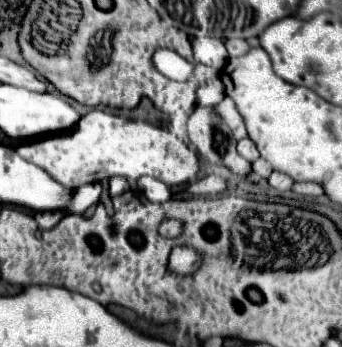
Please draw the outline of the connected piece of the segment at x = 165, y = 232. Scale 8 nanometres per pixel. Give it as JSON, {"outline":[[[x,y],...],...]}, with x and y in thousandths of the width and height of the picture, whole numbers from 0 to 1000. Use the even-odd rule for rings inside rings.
{"outline":[[[477,634],[465,646],[465,674],[482,686],[518,686],[529,680],[529,663],[535,663],[535,646],[523,634]]]}

